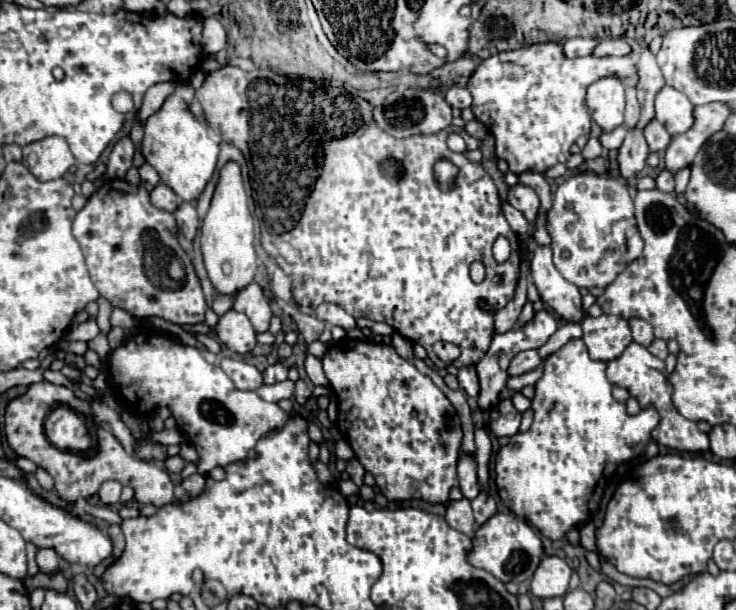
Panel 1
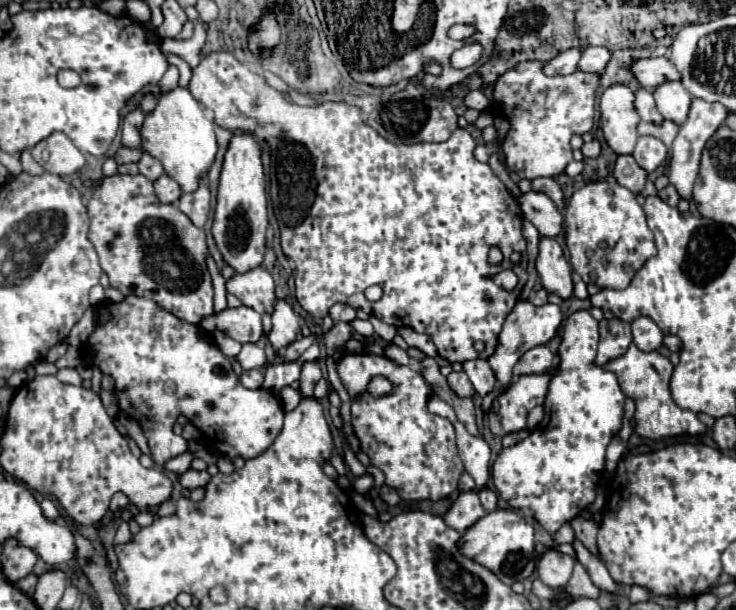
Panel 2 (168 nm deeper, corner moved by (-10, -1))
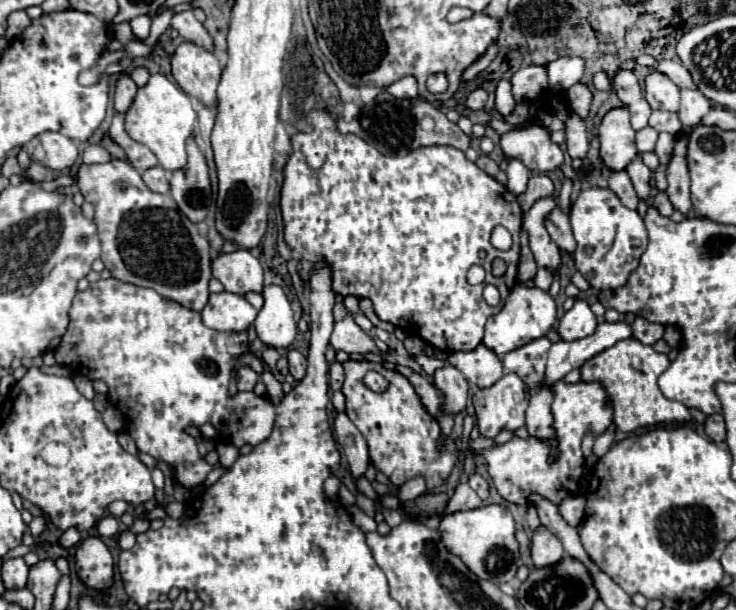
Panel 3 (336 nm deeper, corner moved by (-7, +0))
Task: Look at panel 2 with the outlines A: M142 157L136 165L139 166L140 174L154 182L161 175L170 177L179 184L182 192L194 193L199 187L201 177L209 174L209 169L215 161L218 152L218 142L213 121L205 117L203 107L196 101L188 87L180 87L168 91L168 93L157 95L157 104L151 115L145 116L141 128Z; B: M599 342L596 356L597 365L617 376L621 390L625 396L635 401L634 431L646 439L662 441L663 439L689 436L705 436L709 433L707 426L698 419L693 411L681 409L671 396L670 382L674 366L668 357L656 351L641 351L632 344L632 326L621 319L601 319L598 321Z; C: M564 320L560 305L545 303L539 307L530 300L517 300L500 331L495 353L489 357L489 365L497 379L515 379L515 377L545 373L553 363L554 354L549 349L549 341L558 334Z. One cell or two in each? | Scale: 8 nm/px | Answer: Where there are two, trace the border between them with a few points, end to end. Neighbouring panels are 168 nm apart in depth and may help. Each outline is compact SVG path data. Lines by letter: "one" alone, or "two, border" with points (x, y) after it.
A: two, border (143, 152), (145, 151), (152, 155), (160, 163), (164, 173)
B: two, border (632, 344), (623, 354), (612, 358), (603, 365)
C: two, border (547, 344), (543, 343), (529, 349), (513, 365), (512, 373), (515, 376)

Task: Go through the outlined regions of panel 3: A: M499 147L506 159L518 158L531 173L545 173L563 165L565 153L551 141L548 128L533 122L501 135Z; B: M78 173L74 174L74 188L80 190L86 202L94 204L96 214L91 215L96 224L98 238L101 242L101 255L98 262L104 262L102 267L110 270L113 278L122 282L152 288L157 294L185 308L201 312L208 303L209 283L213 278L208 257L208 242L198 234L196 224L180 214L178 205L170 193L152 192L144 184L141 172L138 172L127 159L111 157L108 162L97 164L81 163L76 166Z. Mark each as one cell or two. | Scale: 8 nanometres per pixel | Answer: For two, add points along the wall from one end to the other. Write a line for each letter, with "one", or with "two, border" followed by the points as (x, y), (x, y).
A: one
B: one

